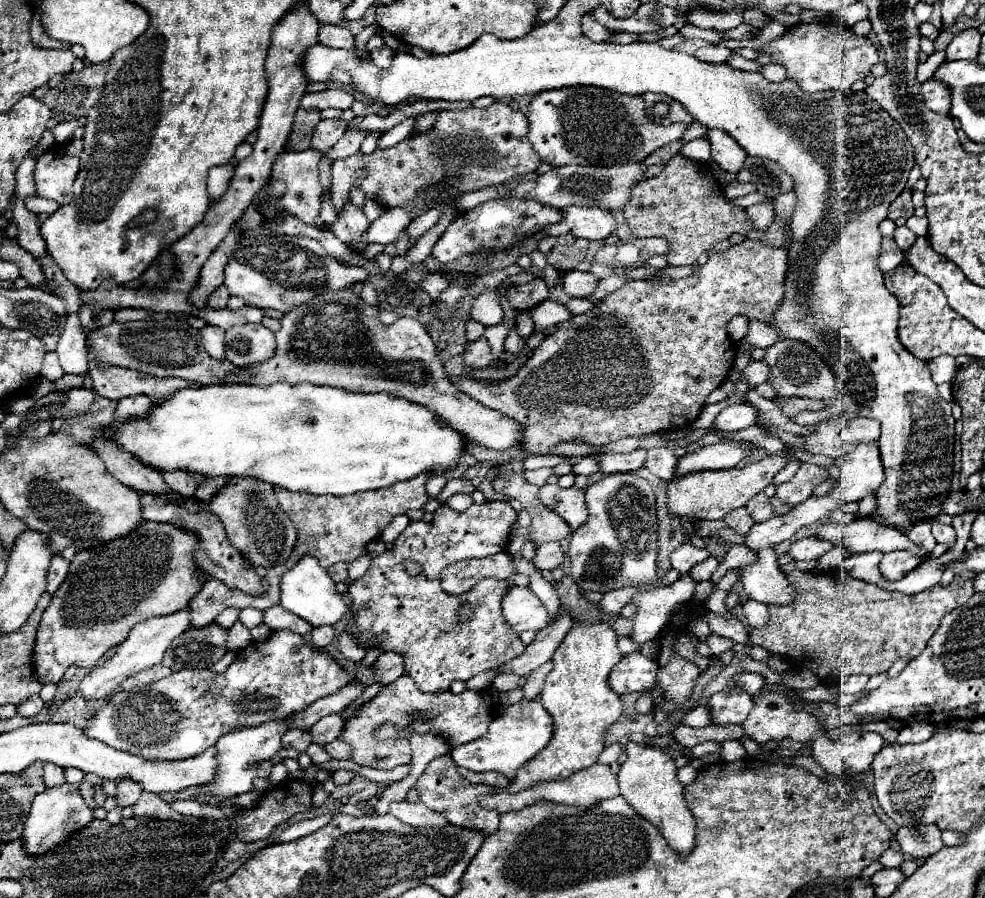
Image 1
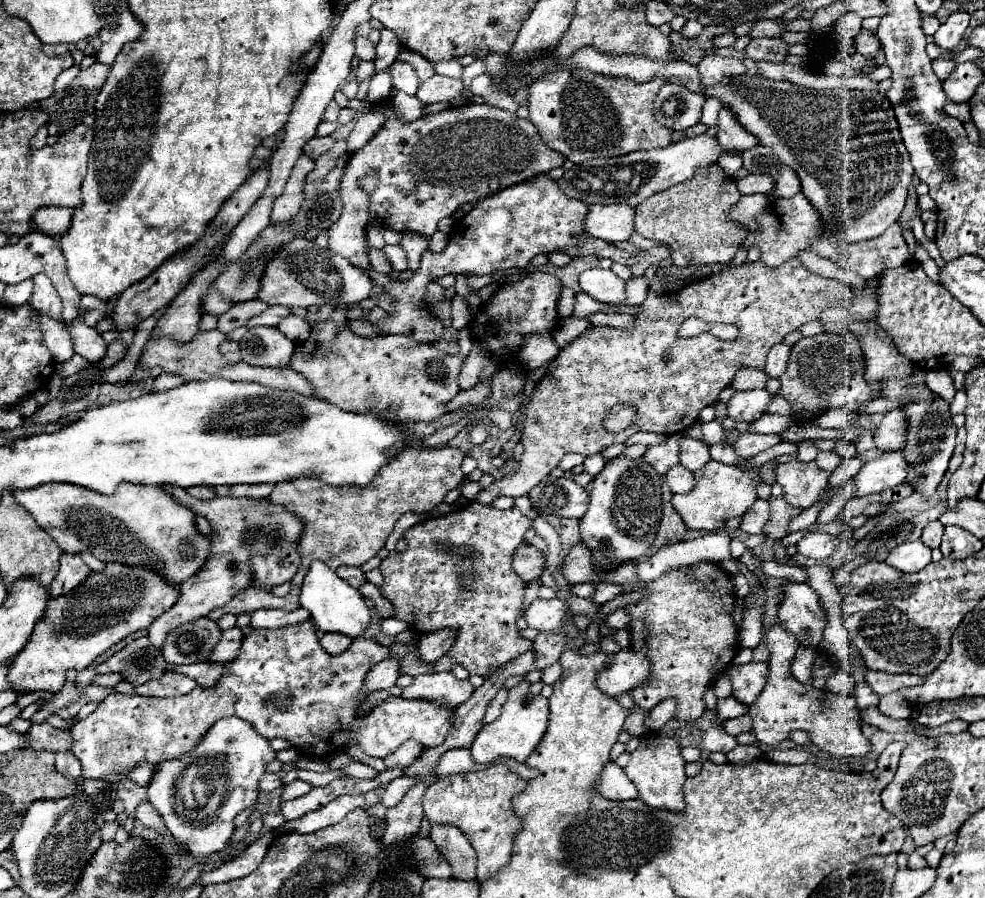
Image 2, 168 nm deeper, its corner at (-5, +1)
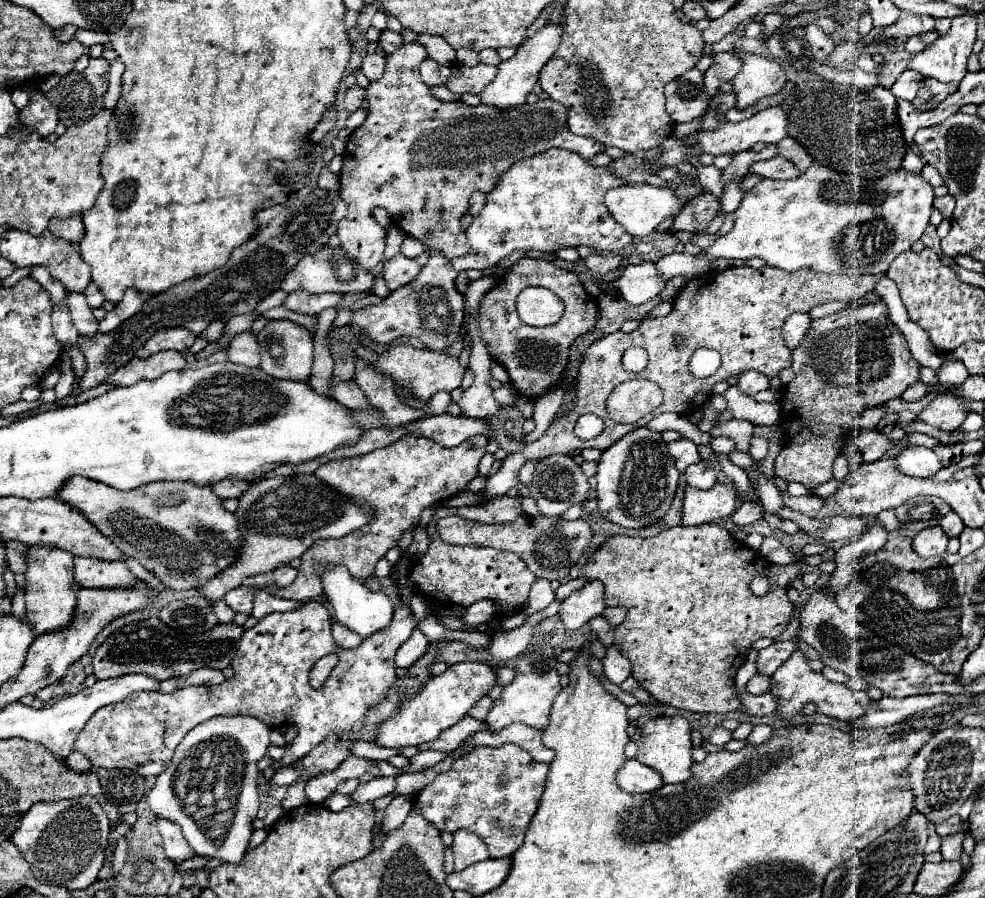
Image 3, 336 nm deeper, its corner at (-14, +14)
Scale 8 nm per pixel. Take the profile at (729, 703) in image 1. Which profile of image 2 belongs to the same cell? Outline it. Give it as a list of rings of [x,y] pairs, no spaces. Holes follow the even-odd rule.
[[[743,664],[731,668],[731,682],[733,682],[733,698],[745,706],[751,706],[759,692],[763,690],[767,680],[767,664]]]

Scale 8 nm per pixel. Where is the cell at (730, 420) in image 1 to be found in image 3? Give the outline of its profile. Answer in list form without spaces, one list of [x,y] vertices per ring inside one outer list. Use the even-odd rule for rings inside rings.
[[[754,369],[742,373],[742,377],[738,377],[738,387],[742,393],[746,395],[754,395],[758,391],[768,389],[768,377],[764,373],[758,373]]]

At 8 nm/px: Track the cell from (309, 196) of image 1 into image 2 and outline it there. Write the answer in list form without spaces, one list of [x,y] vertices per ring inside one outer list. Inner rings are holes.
[[[325,136],[325,138],[311,138],[305,148],[303,148],[303,154],[309,156],[311,160],[317,160],[321,154],[325,154],[327,150],[331,150],[335,144],[335,138],[333,136]]]

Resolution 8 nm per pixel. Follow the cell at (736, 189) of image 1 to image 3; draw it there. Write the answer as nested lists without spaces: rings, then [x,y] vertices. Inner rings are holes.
[[[784,157],[758,161],[750,167],[750,173],[760,175],[760,177],[768,177],[768,179],[792,179],[792,177],[802,175],[802,171]]]

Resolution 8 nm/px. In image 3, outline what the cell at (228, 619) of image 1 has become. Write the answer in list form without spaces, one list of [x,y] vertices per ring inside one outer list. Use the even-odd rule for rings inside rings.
[[[222,599],[220,601],[214,601],[212,603],[212,609],[214,609],[214,613],[216,613],[216,617],[218,617],[220,623],[230,623],[234,619],[234,615],[236,615]]]

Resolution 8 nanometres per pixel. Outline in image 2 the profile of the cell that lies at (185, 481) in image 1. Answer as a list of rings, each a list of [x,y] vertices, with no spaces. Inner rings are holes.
[[[191,486],[187,492],[195,498],[201,498],[201,500],[211,500],[217,496],[215,488],[209,488],[209,486]]]

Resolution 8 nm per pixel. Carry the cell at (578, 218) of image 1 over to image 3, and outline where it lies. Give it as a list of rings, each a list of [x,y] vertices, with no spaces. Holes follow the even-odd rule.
[[[678,173],[678,177],[666,187],[652,187],[652,185],[622,185],[616,189],[610,189],[604,197],[604,205],[608,207],[610,215],[634,237],[644,237],[654,233],[654,229],[668,217],[676,217],[680,209],[686,205],[686,201],[676,197],[676,189],[680,185],[692,185],[696,179],[686,173]]]

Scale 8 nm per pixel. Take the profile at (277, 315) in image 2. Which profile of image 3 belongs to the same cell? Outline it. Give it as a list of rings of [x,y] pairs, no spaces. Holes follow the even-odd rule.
[[[294,291],[290,293],[290,297],[286,299],[286,307],[292,311],[300,311],[300,313],[310,313],[310,315],[318,315],[322,309],[326,307],[336,307],[338,303],[342,303],[346,295],[342,293],[322,293],[322,295],[314,295],[308,291]]]

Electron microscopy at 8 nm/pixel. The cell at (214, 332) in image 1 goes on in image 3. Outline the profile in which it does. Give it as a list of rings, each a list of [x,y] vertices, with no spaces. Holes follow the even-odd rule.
[[[238,333],[228,347],[228,357],[232,363],[246,367],[260,367],[260,349],[252,333]]]

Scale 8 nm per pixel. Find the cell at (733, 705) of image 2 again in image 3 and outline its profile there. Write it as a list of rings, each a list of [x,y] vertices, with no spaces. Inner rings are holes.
[[[756,673],[748,683],[748,693],[762,695],[766,691],[770,691],[770,677],[762,677],[760,673]]]

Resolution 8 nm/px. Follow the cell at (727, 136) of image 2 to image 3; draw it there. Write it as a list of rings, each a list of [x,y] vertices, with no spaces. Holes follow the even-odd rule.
[[[734,49],[734,53],[744,63],[738,75],[732,79],[734,93],[738,97],[738,109],[748,109],[762,97],[770,97],[784,87],[786,73],[776,59],[768,59],[742,49]]]

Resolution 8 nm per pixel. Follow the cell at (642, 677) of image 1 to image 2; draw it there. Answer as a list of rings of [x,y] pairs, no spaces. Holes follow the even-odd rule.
[[[623,648],[613,656],[613,664],[597,676],[597,686],[609,696],[619,696],[647,684],[649,674],[649,660],[641,658],[633,648]]]

